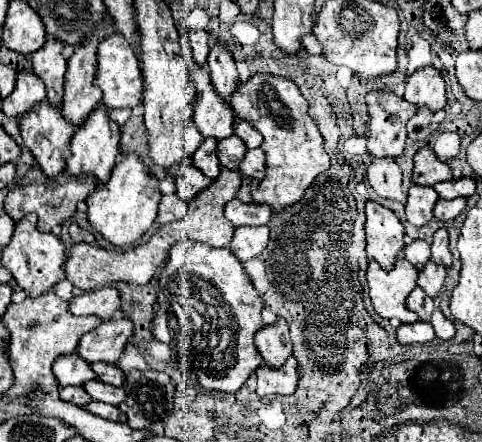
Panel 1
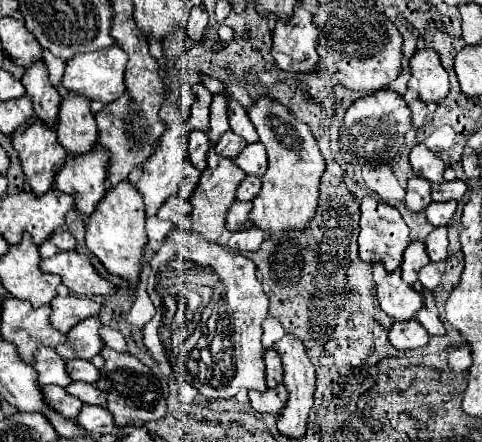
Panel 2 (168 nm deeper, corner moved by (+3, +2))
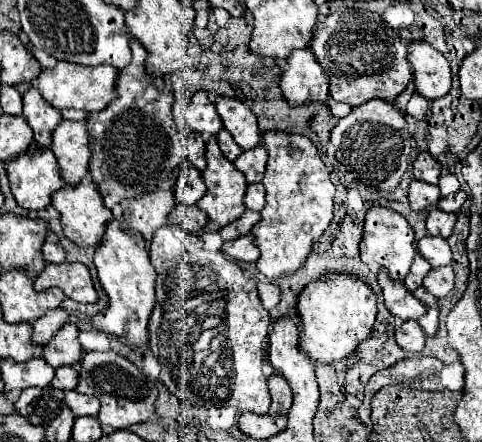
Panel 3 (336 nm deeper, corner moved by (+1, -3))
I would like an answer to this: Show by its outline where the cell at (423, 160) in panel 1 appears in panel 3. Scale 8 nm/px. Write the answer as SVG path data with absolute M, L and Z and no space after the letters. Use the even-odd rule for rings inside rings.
M423 151L413 161L413 173L415 173L415 179L419 179L419 181L437 183L439 175L441 175L441 163L437 159L433 159L427 151Z

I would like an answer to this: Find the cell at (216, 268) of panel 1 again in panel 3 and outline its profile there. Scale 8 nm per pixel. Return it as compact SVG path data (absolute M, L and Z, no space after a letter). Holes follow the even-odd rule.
M165 225L155 231L149 255L151 265L157 271L157 305L149 319L149 347L161 365L159 379L181 401L201 407L233 405L239 411L267 413L269 389L261 367L271 319L259 301L255 281L245 277L243 269L221 251L203 249L203 241L197 233L183 231L177 225Z

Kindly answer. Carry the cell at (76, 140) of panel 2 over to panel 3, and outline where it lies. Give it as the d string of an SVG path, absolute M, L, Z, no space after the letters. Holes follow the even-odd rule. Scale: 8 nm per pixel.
M61 121L53 131L51 151L57 157L61 177L77 185L87 175L89 165L89 131L85 121Z

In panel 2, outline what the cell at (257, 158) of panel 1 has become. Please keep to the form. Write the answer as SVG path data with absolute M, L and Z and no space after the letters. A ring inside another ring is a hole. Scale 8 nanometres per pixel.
M261 142L247 144L233 162L235 162L245 174L261 178L261 176L265 174L265 170L267 170L267 152L265 152L265 148L263 148Z

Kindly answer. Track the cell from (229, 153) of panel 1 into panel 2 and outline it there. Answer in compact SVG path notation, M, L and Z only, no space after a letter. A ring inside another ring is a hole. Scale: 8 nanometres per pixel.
M227 130L227 132L219 138L219 142L217 142L217 146L215 146L215 152L221 154L221 156L225 156L225 158L231 158L231 160L233 160L245 146L247 146L247 142L245 142L241 136L237 136L235 132Z

